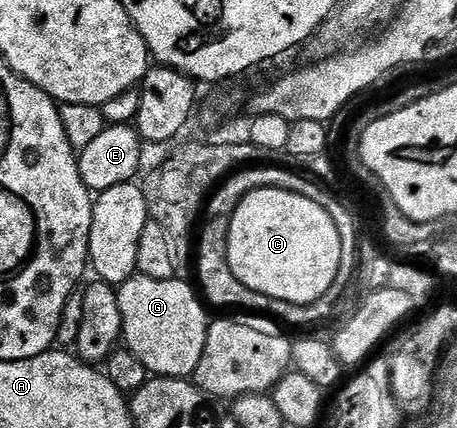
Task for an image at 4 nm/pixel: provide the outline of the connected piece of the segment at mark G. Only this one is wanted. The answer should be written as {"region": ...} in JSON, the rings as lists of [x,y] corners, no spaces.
{"region":[[[134,274],[117,288],[124,347],[135,354],[154,377],[192,377],[199,366],[199,358],[203,358],[211,320],[205,317],[206,305],[198,289],[181,279],[156,280]]]}

